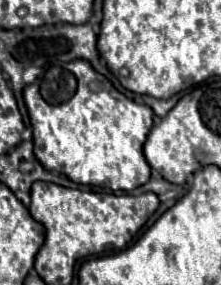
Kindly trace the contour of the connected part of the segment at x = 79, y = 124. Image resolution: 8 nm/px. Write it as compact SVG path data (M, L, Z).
M86 60L66 62L64 68L78 80L78 88L68 102L48 104L40 94L38 80L24 88L38 162L46 170L64 172L76 184L100 186L112 192L130 192L146 184L150 180L150 166L142 148L152 128L154 112L146 104L136 104L120 94Z

